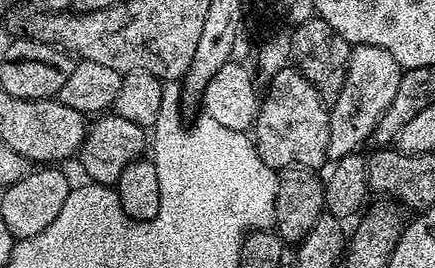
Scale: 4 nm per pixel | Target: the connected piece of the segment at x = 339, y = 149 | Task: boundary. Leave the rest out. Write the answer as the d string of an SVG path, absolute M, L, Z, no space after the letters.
M356 46L352 49L351 59L347 65L345 84L341 88L337 100L330 103L329 106L331 131L329 132L329 148L327 149L328 159L338 160L347 154L358 151L361 147L359 145L366 138L370 139L372 137L375 127L379 125L381 116L389 108L389 104L393 104L393 96L397 96L400 77L401 68L397 64L397 60L393 60L393 56L389 56L389 52L385 52L376 46Z

